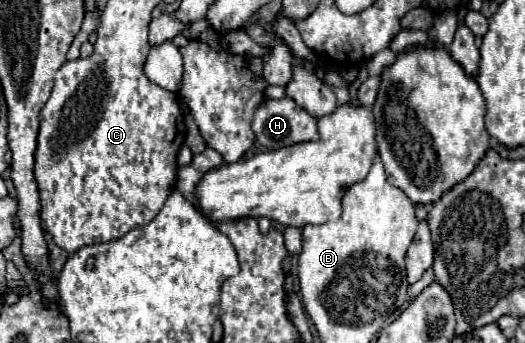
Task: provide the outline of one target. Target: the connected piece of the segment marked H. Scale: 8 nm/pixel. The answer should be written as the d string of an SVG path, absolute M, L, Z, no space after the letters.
M291 98L261 102L253 114L251 128L257 142L269 150L319 138L317 118L311 118Z

